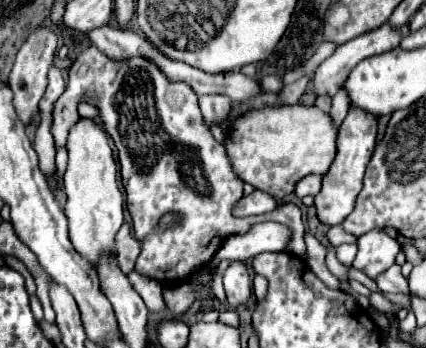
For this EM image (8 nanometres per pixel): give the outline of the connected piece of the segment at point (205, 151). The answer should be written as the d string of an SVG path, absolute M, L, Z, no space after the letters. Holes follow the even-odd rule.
M90 46L84 50L76 62L70 68L70 80L66 86L66 92L56 100L56 106L52 110L52 136L54 146L62 148L66 145L70 128L80 119L78 102L84 100L88 104L94 104L100 112L102 128L110 138L114 140L118 148L118 160L122 166L122 184L126 190L126 208L132 216L132 228L136 238L140 240L140 256L136 262L136 272L154 278L162 284L176 286L186 276L190 276L192 270L206 264L220 248L222 240L230 234L246 234L254 224L258 222L280 222L286 224L292 230L292 238L286 246L286 252L292 252L296 256L306 252L304 246L304 224L300 218L300 208L296 204L278 204L278 208L270 214L262 216L248 216L248 218L234 218L232 206L236 200L242 198L242 180L232 170L232 162L228 158L228 152L224 146L220 146L210 130L202 124L202 114L198 108L198 96L186 82L168 82L152 62L146 58L128 58L126 62L114 62L104 52ZM174 212L180 216L180 222L172 228L158 230L158 222L164 214Z

